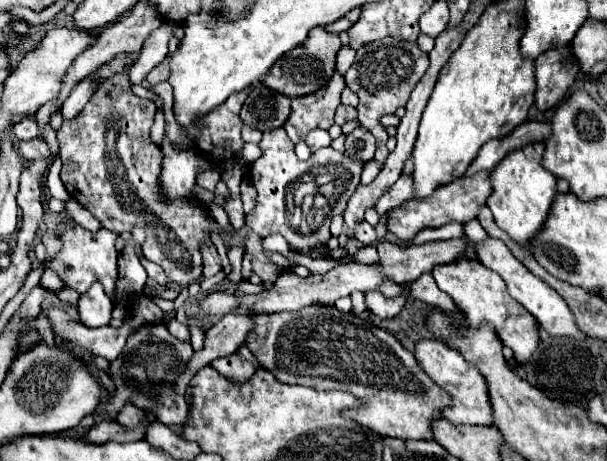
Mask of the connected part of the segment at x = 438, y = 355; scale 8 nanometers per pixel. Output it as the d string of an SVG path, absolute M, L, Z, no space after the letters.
M421 340L415 346L415 358L417 358L419 366L435 380L435 384L439 384L453 398L453 404L451 404L451 408L447 408L447 412L443 412L443 418L447 418L453 424L473 424L475 426L475 424L479 424L475 420L487 420L487 424L483 424L483 426L495 424L485 376L479 372L479 368L475 368L471 362L467 362L459 350L455 350L443 342L437 342L437 340Z

